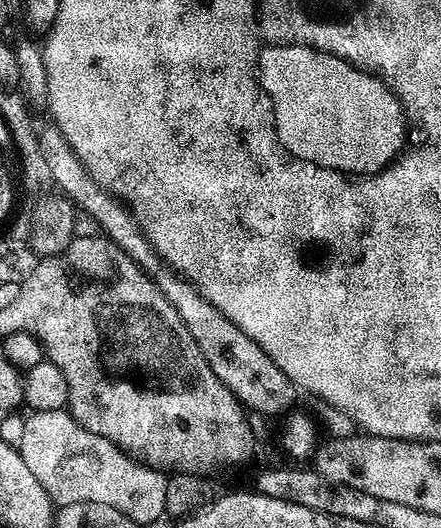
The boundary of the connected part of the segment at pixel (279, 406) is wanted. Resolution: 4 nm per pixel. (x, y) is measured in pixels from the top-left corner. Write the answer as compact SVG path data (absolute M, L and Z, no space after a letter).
M47 129L42 133L41 149L48 161L49 168L52 169L55 188L79 212L87 211L102 226L100 228L101 234L105 238L111 239L124 253L128 253L130 258L153 278L161 291L168 297L170 304L176 309L176 313L180 313L184 325L200 345L201 352L204 353L205 360L208 361L212 371L216 373L216 377L219 377L225 387L237 397L238 402L253 414L256 412L262 415L283 414L282 416L285 416L291 410L289 407L294 403L296 386L288 377L284 377L284 369L280 369L280 365L276 365L276 361L272 361L272 357L268 357L256 341L252 341L238 326L232 325L211 303L203 301L193 287L179 281L179 278L168 269L158 271L160 260L154 254L153 248L147 242L142 231L139 230L133 215L110 192L103 190L90 178L89 173L83 169L81 161L76 157L74 150L70 148L66 138L58 130Z

